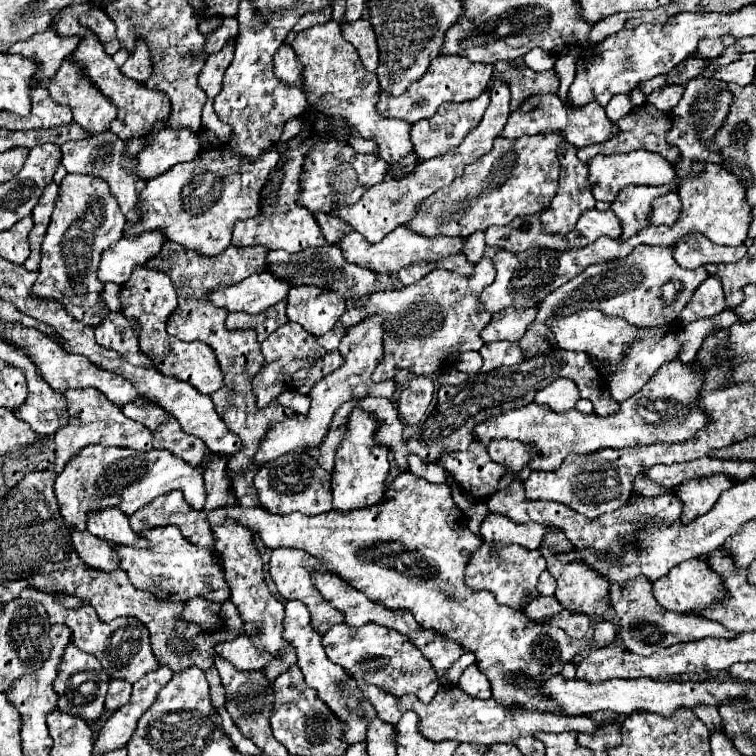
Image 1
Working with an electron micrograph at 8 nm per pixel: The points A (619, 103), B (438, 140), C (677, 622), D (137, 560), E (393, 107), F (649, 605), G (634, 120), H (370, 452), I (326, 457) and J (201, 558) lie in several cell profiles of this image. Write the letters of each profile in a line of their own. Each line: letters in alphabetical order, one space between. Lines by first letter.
A
B
C F
D J
E
G
H
I

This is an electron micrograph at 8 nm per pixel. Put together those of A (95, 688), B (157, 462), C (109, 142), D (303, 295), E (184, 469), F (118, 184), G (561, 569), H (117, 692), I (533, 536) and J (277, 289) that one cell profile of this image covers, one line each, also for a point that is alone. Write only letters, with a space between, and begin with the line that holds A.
A
B E
C F
D
G
H
I
J

